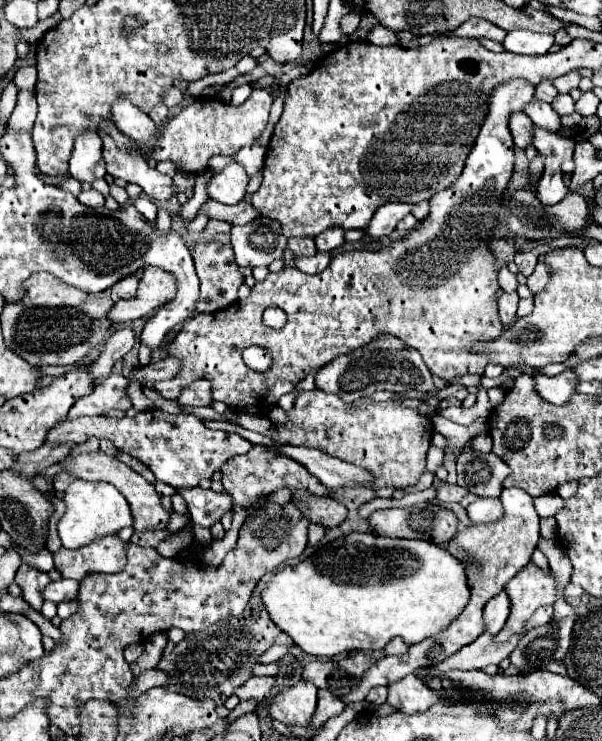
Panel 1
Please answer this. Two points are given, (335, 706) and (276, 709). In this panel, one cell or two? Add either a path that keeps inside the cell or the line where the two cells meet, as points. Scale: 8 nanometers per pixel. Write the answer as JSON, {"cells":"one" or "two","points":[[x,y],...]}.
{"cells":"two","points":[[306,726],[312,721],[313,715],[316,711],[316,706],[318,703],[318,689]]}

